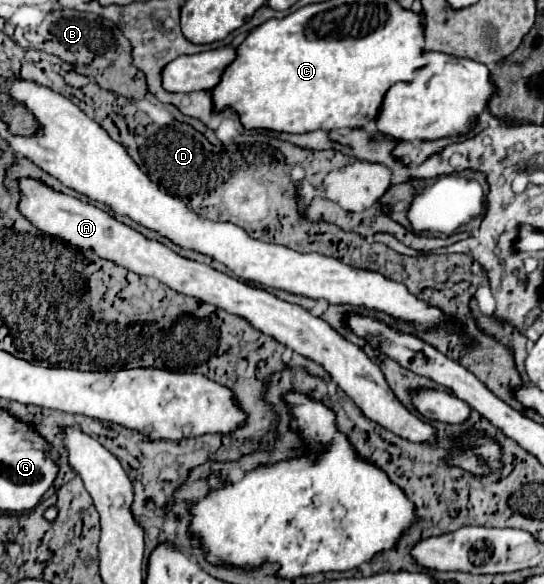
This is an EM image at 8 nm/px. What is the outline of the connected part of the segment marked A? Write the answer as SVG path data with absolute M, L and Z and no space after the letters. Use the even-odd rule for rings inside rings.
M33 177L19 179L19 195L21 195L19 205L17 205L19 213L31 225L35 225L39 231L43 231L51 237L59 237L61 241L65 241L67 245L71 245L75 249L91 249L101 259L113 261L133 273L145 275L145 277L149 277L149 275L157 277L161 283L169 285L171 289L175 289L179 293L193 295L193 297L213 303L233 315L245 317L253 327L261 329L265 335L275 337L279 343L293 349L295 353L323 365L325 371L331 375L331 379L355 401L355 405L371 421L383 425L385 429L389 429L409 441L433 439L435 429L431 425L423 423L421 419L417 419L411 411L407 411L399 403L399 399L389 389L379 365L373 363L361 347L343 339L329 323L311 315L303 307L287 303L257 285L251 285L237 277L219 273L219 271L211 269L209 265L185 259L185 257L177 255L173 249L165 247L163 243L147 239L133 227L117 221L113 215L99 209L97 205L81 201L71 195L65 195L61 191L55 191L53 187L49 187L47 183L43 183L39 179L33 179Z

